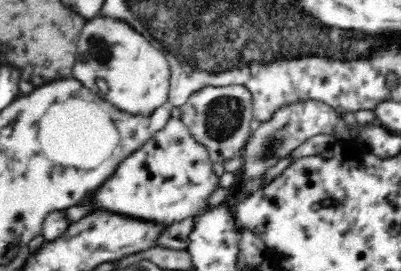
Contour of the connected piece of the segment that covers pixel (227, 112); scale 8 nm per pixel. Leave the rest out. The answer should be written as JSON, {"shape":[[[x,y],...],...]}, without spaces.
{"shape":[[[233,85],[205,87],[198,91],[187,100],[185,106],[179,108],[180,112],[177,114],[178,117],[189,127],[195,140],[200,142],[208,150],[213,163],[225,162],[225,160],[231,160],[231,158],[237,158],[237,156],[241,158],[252,132],[249,124],[254,119],[254,104],[250,90],[247,87]]]}

